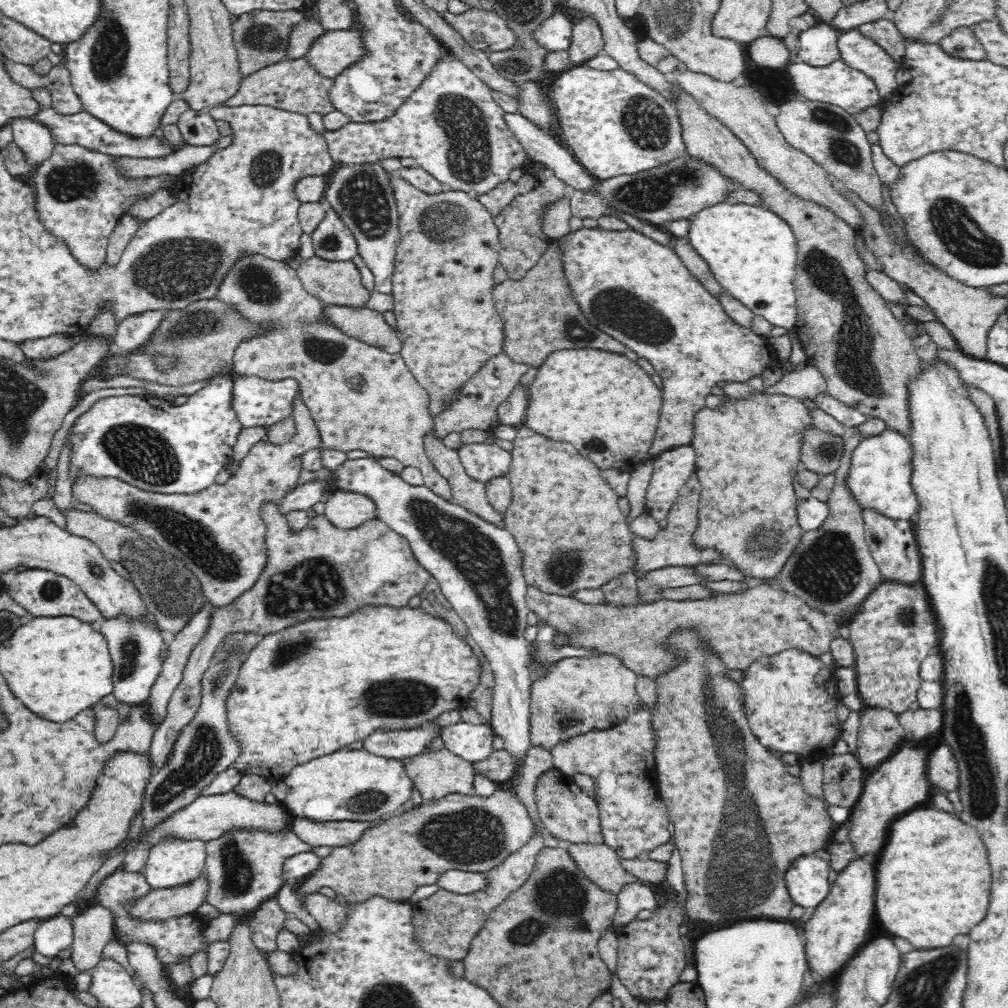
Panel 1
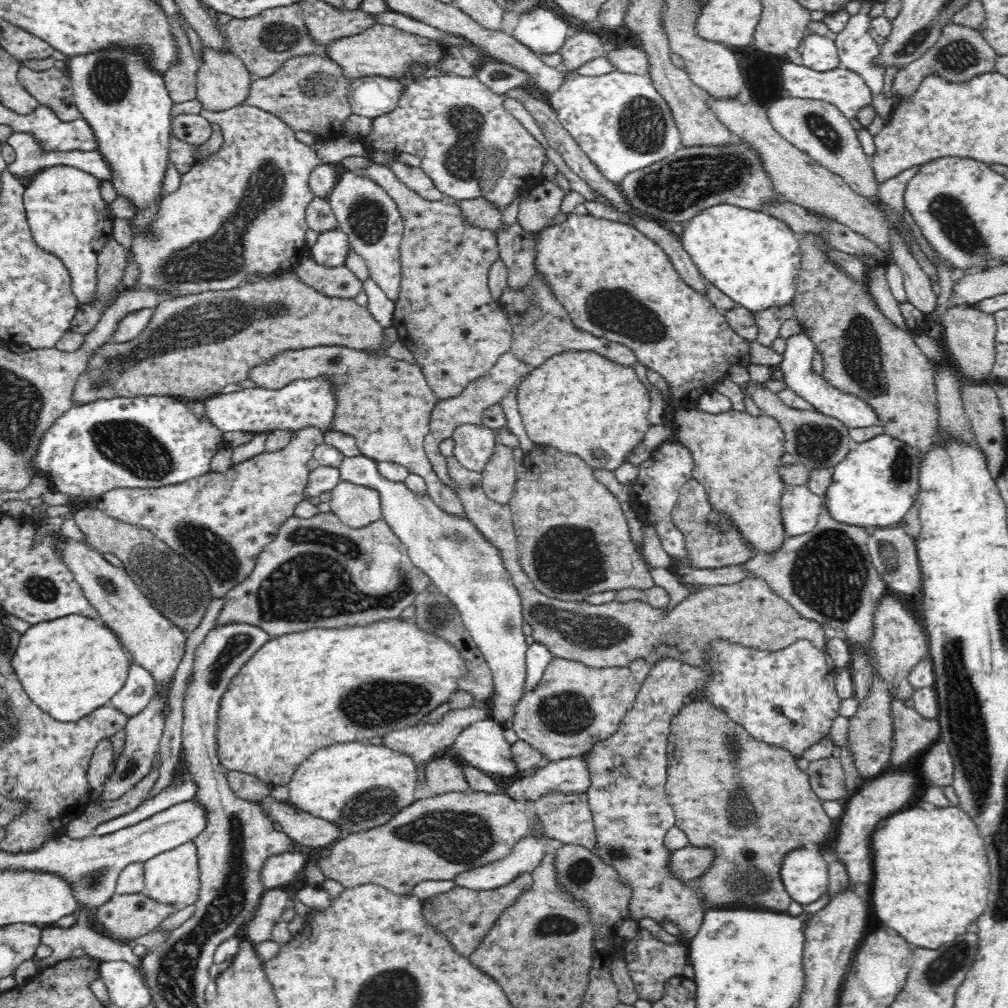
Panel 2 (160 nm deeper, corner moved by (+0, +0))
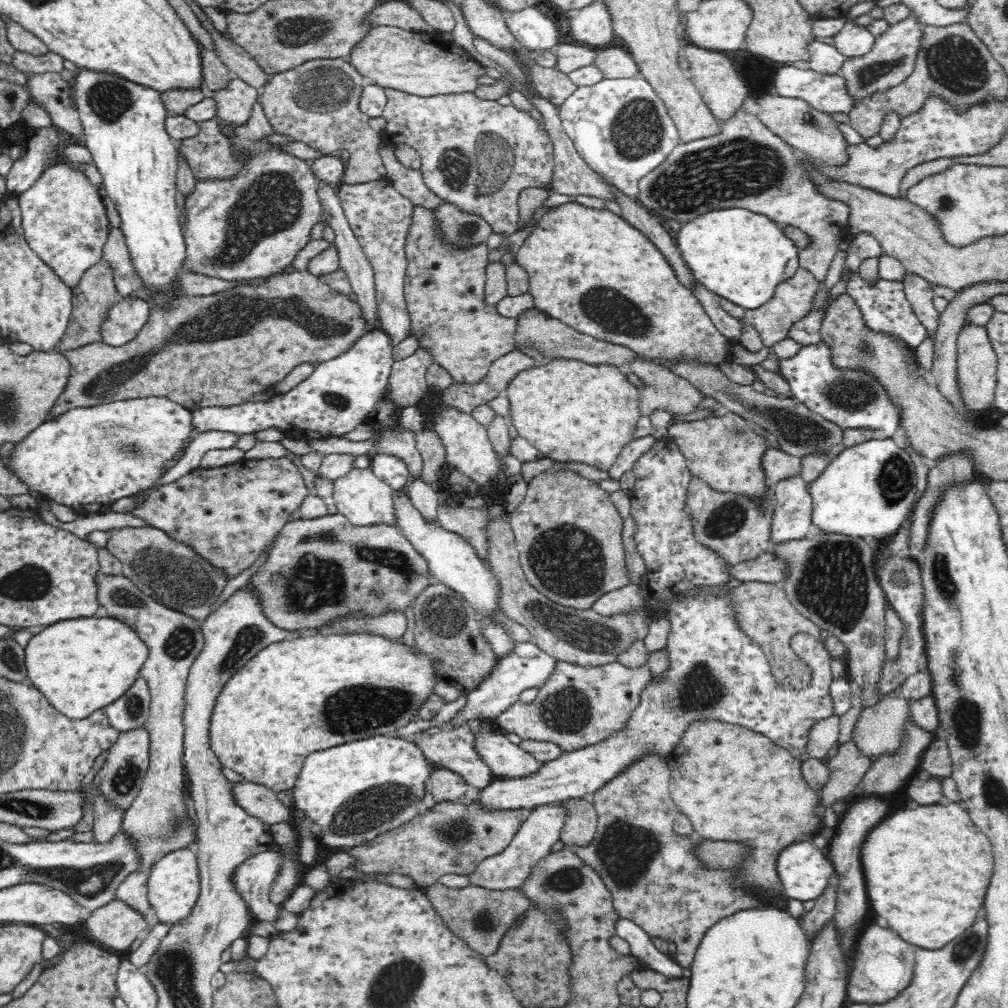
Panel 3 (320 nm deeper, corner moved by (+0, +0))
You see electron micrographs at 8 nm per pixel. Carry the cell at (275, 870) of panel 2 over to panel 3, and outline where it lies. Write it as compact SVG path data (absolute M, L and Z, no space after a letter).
M271 849L246 858L232 872L232 887L260 922L273 924L279 918L281 908L270 900L269 888L280 864L282 857Z

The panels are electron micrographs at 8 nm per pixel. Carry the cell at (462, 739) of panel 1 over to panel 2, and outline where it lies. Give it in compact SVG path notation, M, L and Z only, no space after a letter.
M493 718L479 720L459 732L453 746L472 766L484 773L518 776L511 744L504 738L504 726Z

